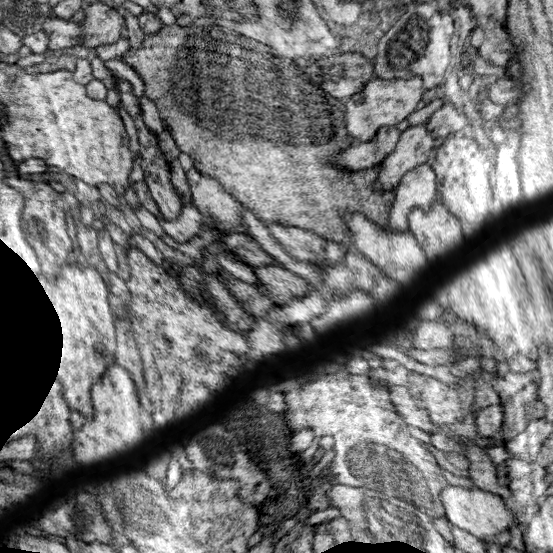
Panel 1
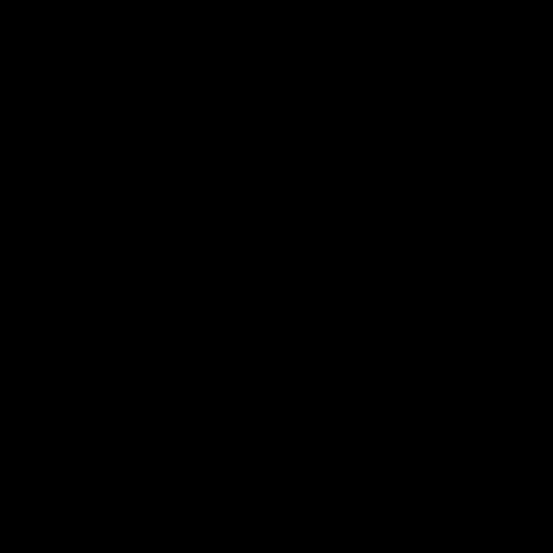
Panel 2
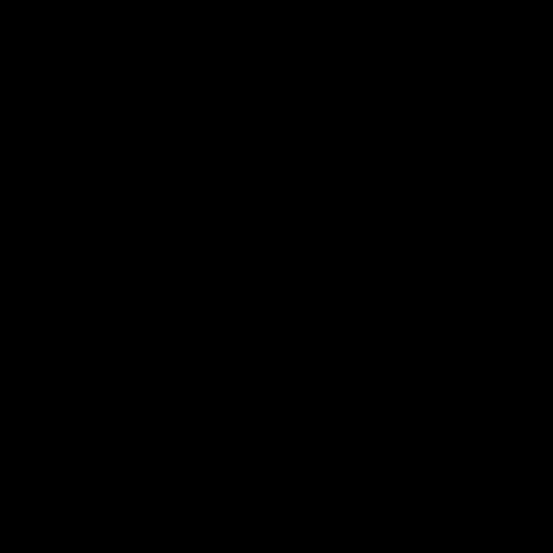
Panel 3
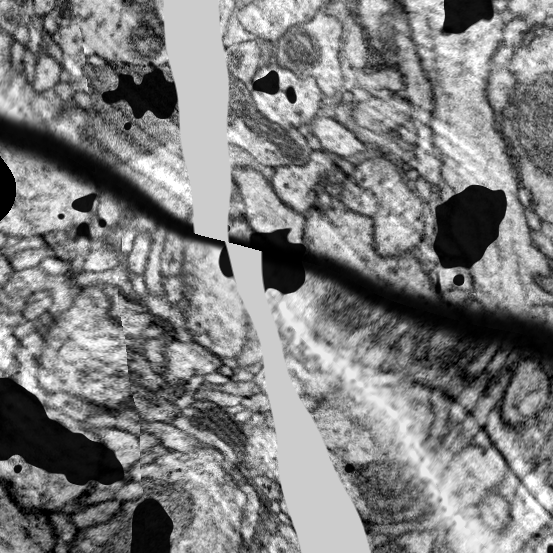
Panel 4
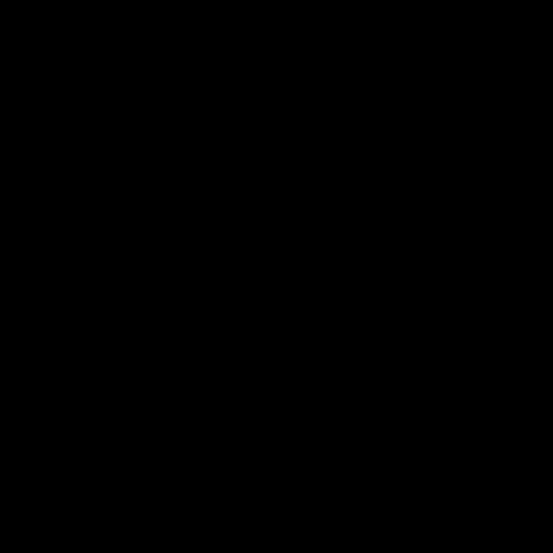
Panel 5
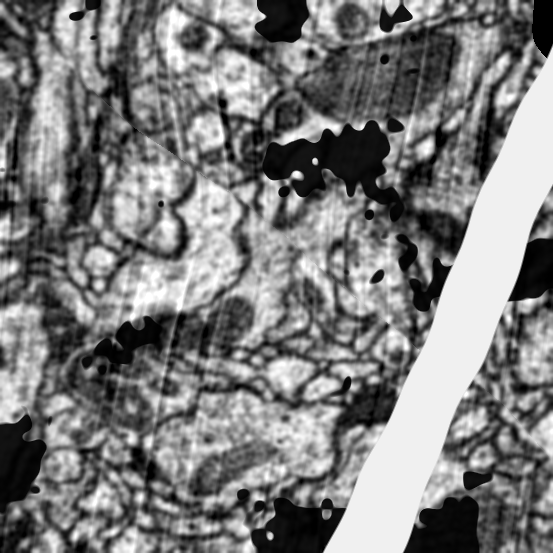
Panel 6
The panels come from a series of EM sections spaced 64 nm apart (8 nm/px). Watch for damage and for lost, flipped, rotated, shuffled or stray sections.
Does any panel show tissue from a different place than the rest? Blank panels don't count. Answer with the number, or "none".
none

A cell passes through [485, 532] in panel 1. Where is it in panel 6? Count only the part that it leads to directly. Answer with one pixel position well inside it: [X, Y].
[104, 500]

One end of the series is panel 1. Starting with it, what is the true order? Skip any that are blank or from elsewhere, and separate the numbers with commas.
1, 4, 6

